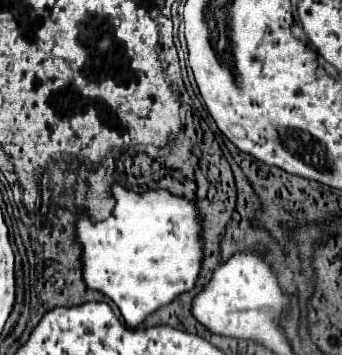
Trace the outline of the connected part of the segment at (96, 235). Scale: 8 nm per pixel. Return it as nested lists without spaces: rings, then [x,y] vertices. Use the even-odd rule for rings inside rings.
[[[121,185],[113,187],[115,209],[105,221],[91,223],[89,217],[77,217],[77,241],[83,245],[83,279],[87,287],[97,289],[113,299],[129,327],[139,325],[149,313],[161,305],[171,303],[179,293],[189,291],[195,285],[201,267],[201,245],[199,245],[199,223],[197,209],[191,201],[175,197],[163,189],[133,193]]]

